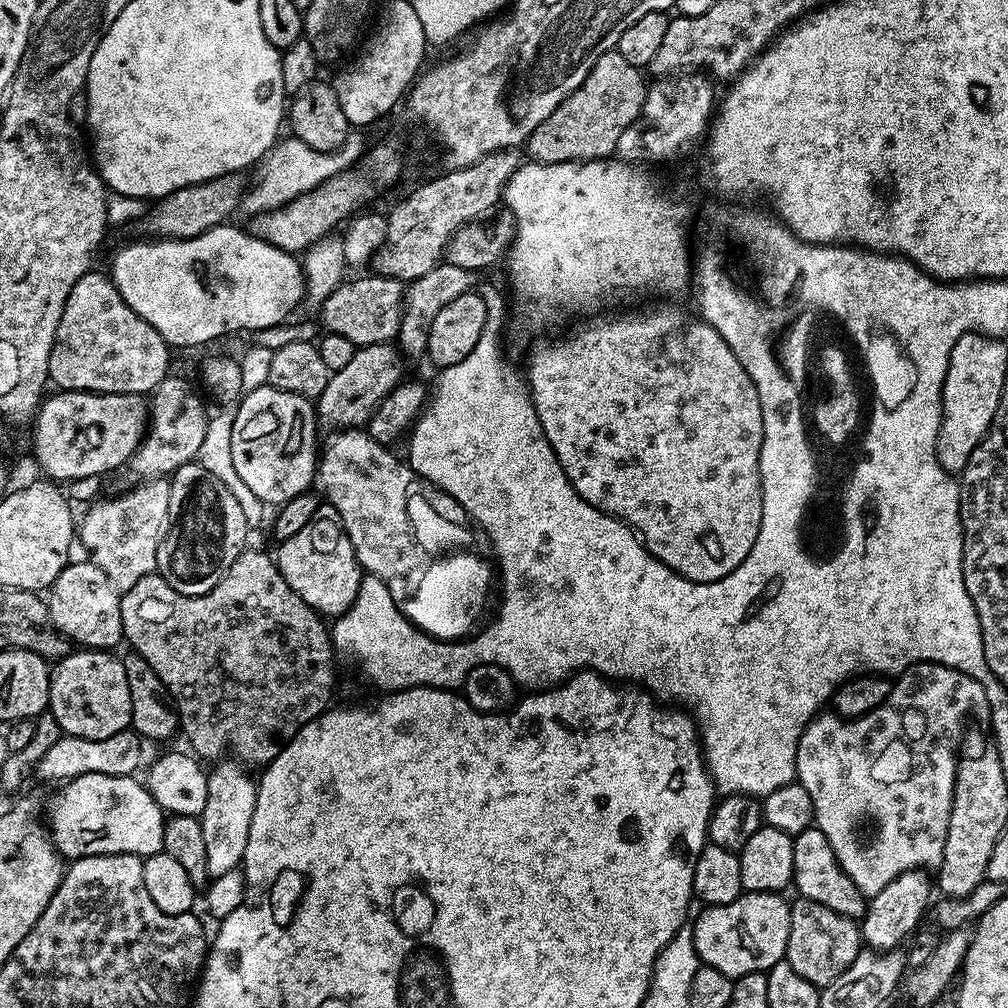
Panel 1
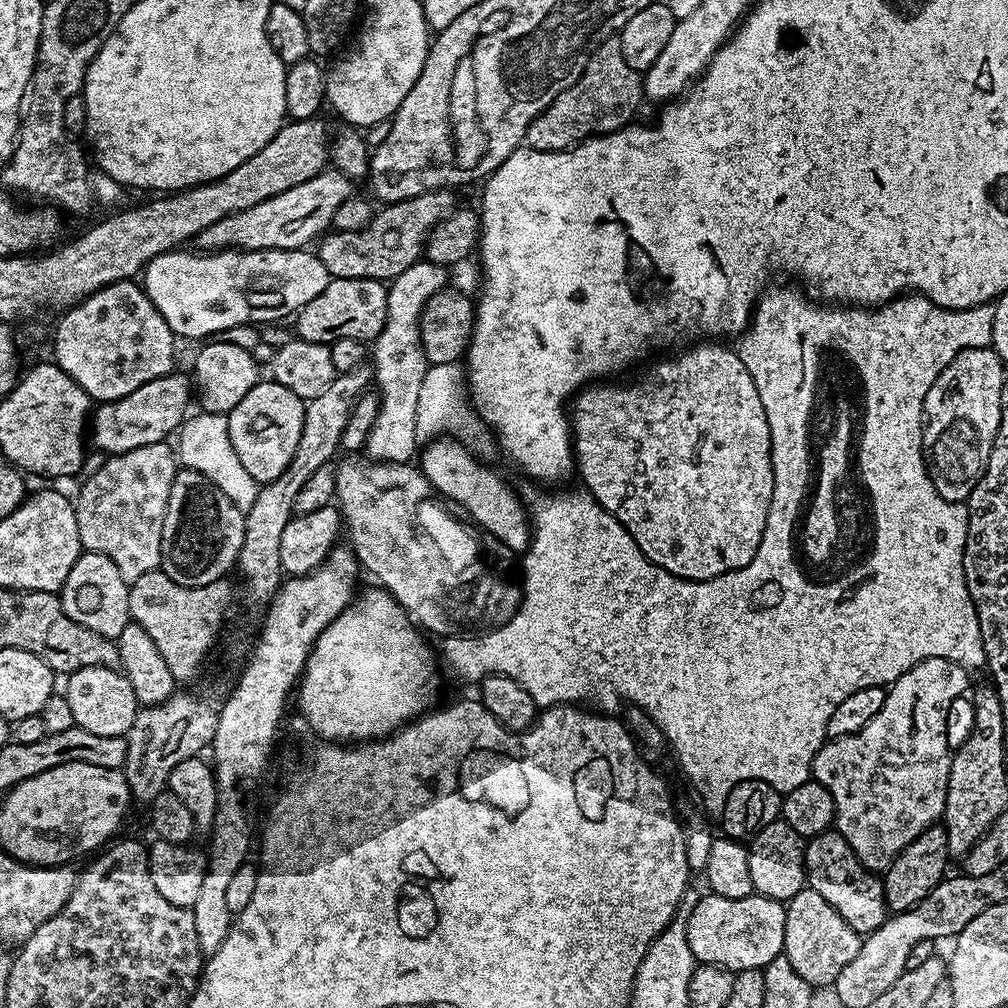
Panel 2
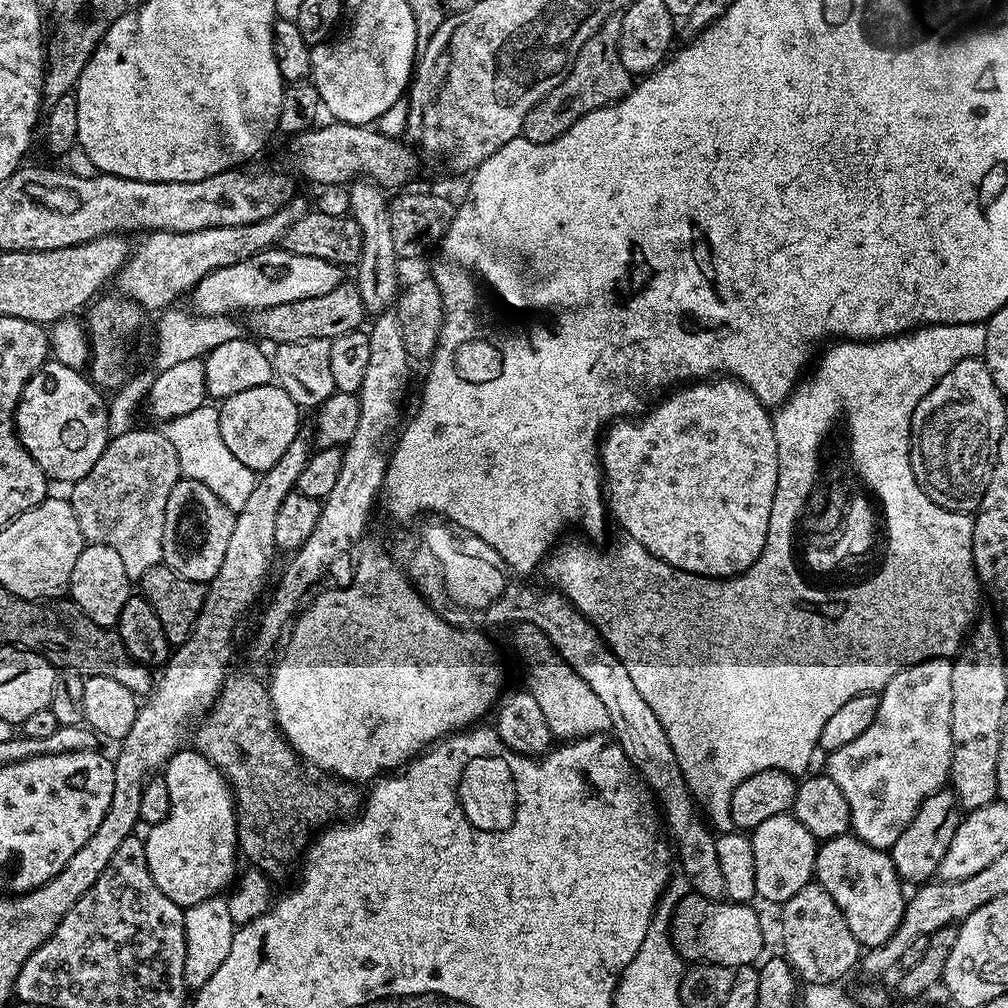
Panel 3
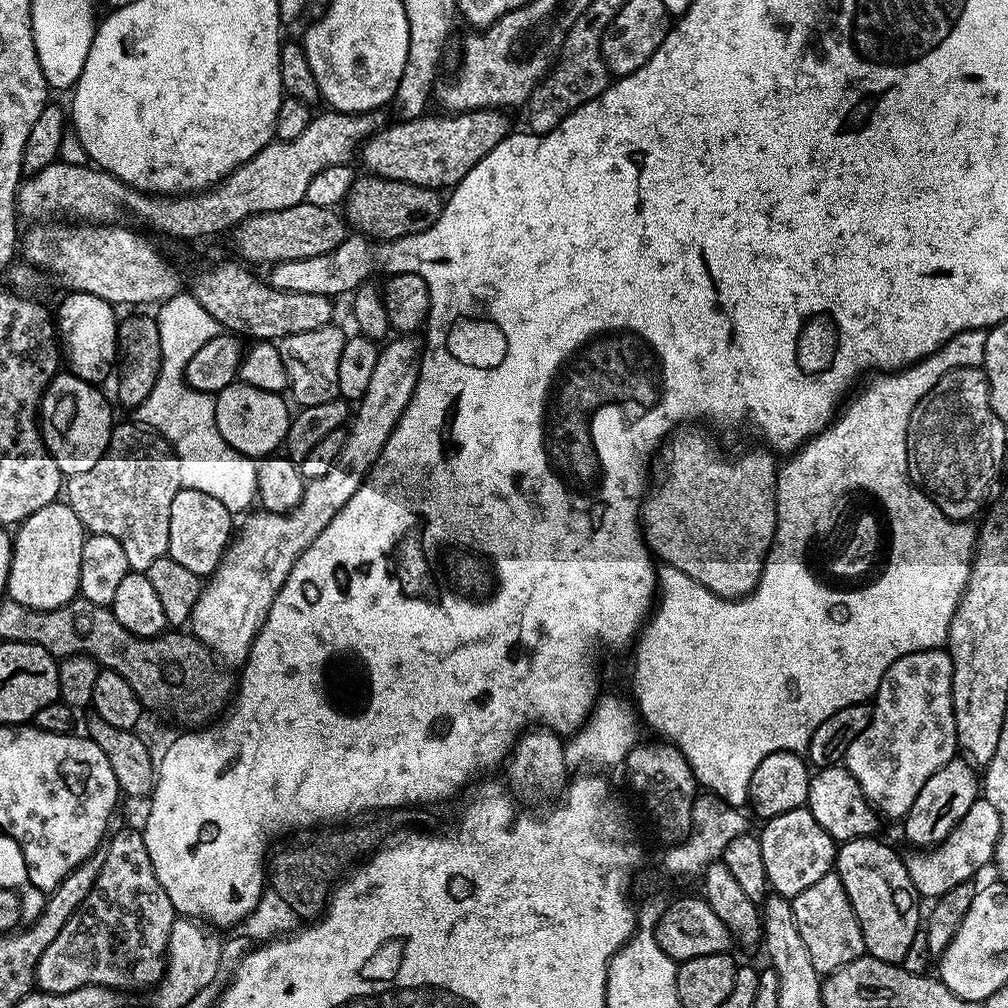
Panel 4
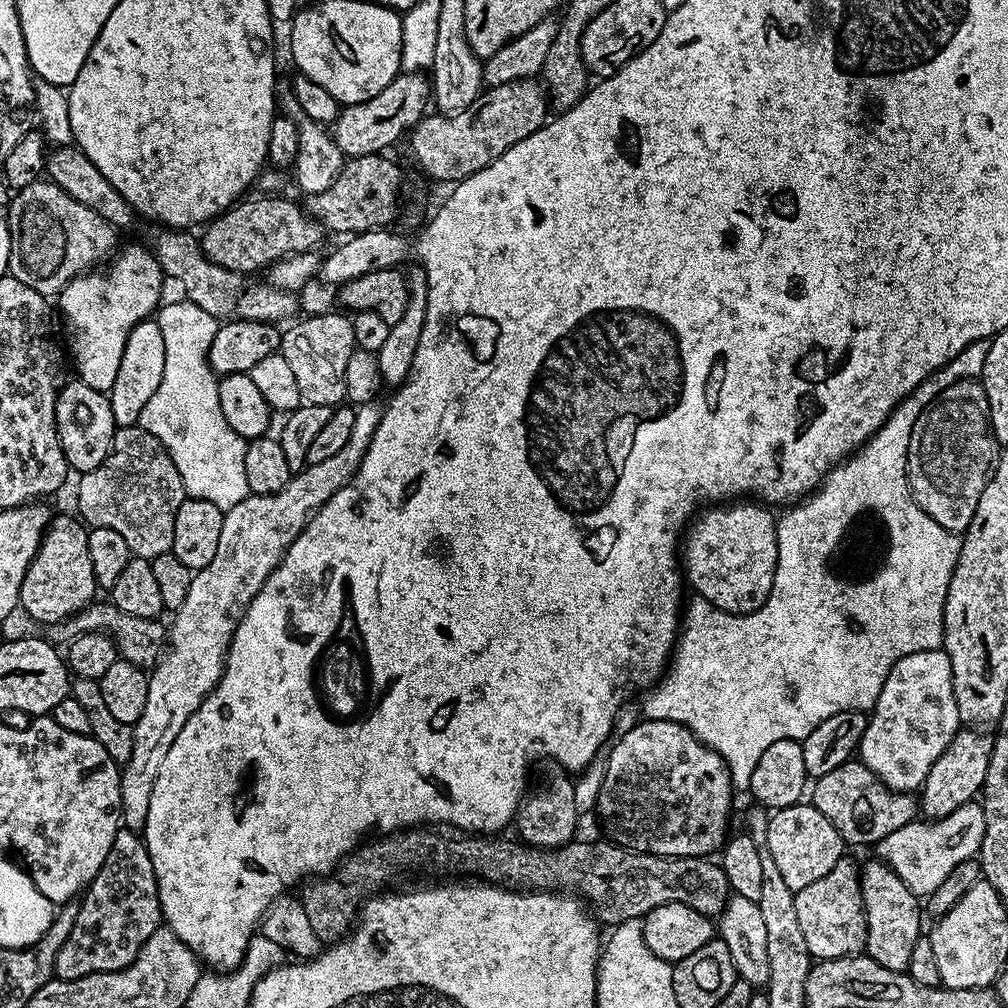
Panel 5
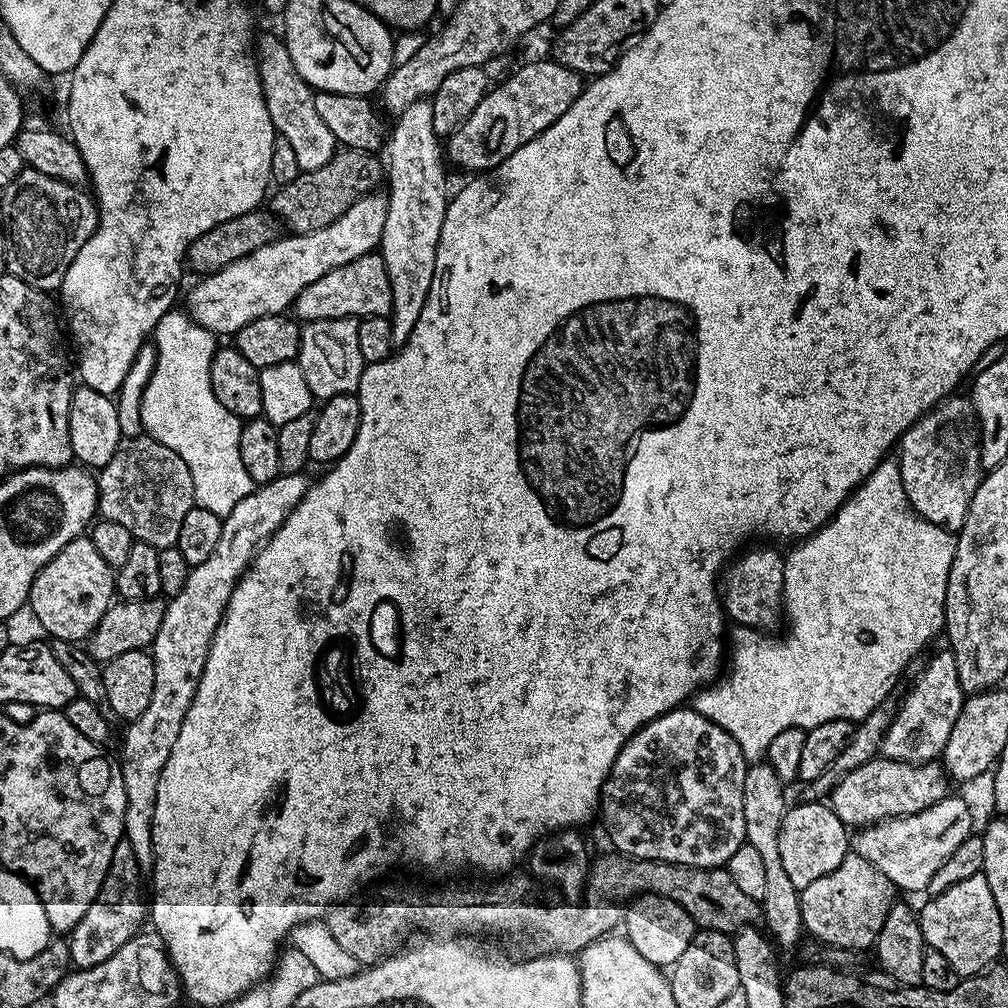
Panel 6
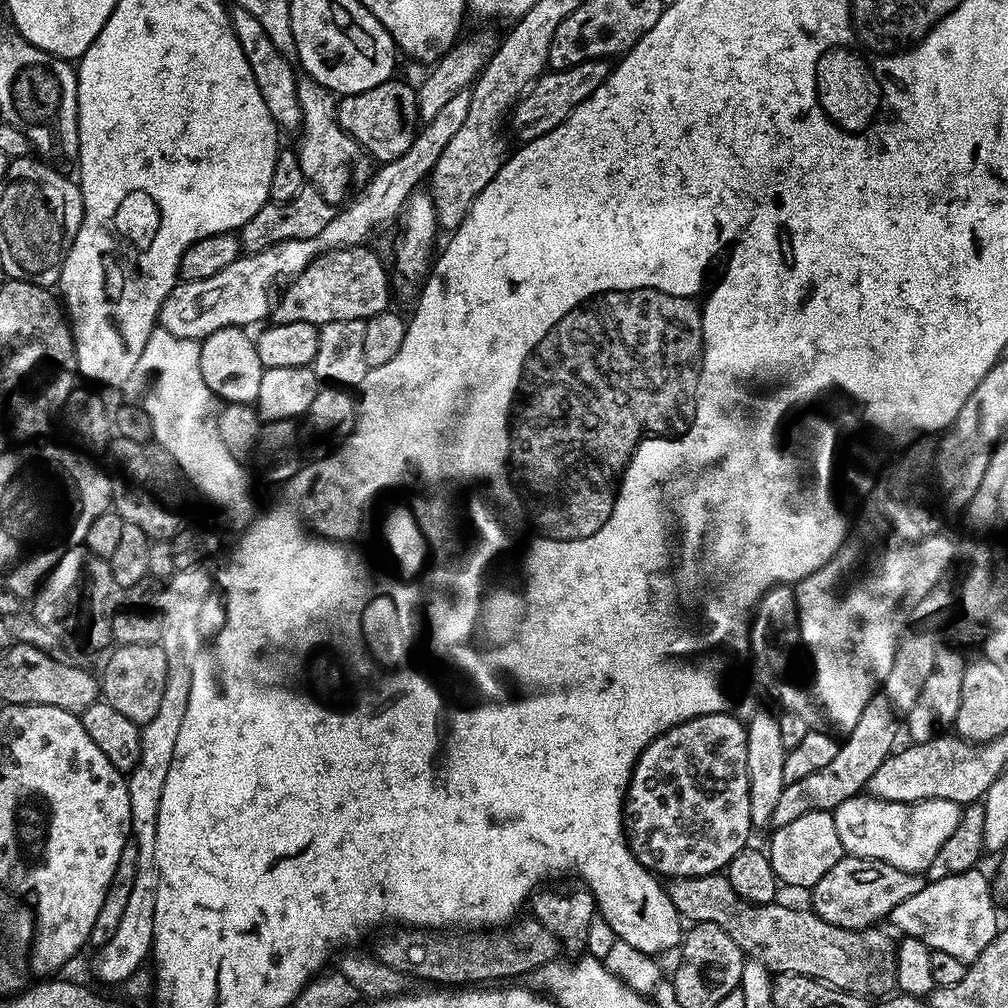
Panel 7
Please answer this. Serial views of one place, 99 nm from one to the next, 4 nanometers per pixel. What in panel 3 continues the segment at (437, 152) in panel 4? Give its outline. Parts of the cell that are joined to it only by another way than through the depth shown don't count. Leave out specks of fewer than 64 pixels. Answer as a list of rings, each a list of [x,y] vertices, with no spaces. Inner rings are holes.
[[[327,123],[309,128],[306,132],[300,132],[287,141],[289,164],[287,167],[297,177],[305,176],[306,179],[320,184],[319,186],[347,185],[353,178],[373,180],[385,190],[391,190],[391,188],[400,190],[411,185],[408,183],[415,178],[416,167],[421,160],[417,149],[411,143],[400,138],[387,137],[372,126]]]

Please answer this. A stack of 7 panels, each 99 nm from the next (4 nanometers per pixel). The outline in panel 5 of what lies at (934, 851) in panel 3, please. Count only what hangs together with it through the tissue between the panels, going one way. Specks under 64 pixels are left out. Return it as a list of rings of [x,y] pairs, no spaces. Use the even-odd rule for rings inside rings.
[[[961,730],[946,746],[946,750],[930,766],[922,791],[918,796],[918,808],[929,820],[940,820],[958,810],[958,806],[971,804],[979,797],[980,788],[986,778],[986,766],[990,766],[992,736],[984,730]]]

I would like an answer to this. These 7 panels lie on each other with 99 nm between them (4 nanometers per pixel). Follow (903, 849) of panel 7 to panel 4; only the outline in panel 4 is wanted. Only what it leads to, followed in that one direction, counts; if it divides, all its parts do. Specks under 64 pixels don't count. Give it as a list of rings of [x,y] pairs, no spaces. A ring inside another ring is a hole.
[[[978,799],[970,810],[966,810],[966,818],[950,830],[950,834],[941,844],[927,850],[916,850],[907,857],[906,863],[910,882],[921,897],[929,896],[935,898],[946,894],[958,884],[971,881],[972,875],[979,868],[984,868],[993,863],[996,854],[996,843],[998,842],[998,814],[990,802]]]

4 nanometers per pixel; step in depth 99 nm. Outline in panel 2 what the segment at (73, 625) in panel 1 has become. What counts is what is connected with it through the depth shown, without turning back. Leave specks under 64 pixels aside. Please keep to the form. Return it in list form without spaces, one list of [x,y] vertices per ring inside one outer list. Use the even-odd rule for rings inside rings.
[[[81,551],[74,566],[70,566],[70,574],[66,574],[66,582],[60,587],[58,595],[66,614],[70,614],[78,626],[86,626],[86,630],[94,630],[94,634],[102,634],[106,639],[115,641],[130,622],[129,587],[122,574],[118,574],[118,566],[114,566],[106,554]]]

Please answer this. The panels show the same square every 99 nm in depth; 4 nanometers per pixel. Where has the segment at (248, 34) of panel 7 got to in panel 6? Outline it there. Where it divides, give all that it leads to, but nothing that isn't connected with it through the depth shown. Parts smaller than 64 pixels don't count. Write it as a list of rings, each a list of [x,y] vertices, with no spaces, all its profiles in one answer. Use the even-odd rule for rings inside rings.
[[[264,32],[260,36],[259,33],[254,40],[254,51],[262,94],[266,98],[266,110],[270,110],[270,122],[274,122],[277,136],[290,142],[301,172],[326,166],[326,162],[330,162],[332,155],[338,151],[338,145],[334,134],[330,134],[326,122],[322,122],[322,117],[314,107],[316,92],[302,78],[302,74],[298,74],[298,66],[294,66],[294,58],[290,58],[283,35]]]

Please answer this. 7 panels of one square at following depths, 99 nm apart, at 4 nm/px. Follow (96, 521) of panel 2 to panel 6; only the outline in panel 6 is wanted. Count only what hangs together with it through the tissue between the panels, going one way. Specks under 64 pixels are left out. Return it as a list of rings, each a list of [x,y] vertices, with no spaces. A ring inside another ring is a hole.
[[[147,434],[121,439],[114,458],[99,469],[98,487],[99,515],[126,526],[133,541],[141,540],[157,550],[175,545],[186,514],[190,514],[196,504],[190,466],[186,466],[186,462],[182,462],[182,458],[178,458],[170,446]]]

